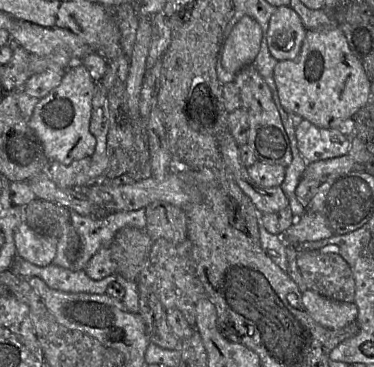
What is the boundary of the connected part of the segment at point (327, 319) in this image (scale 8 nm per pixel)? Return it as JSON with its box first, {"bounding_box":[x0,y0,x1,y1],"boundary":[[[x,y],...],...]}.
{"bounding_box":[302,290,358,328],"boundary":[[[312,290],[303,292],[302,301],[311,318],[325,328],[343,328],[355,322],[358,316],[354,303],[335,301]]]}

